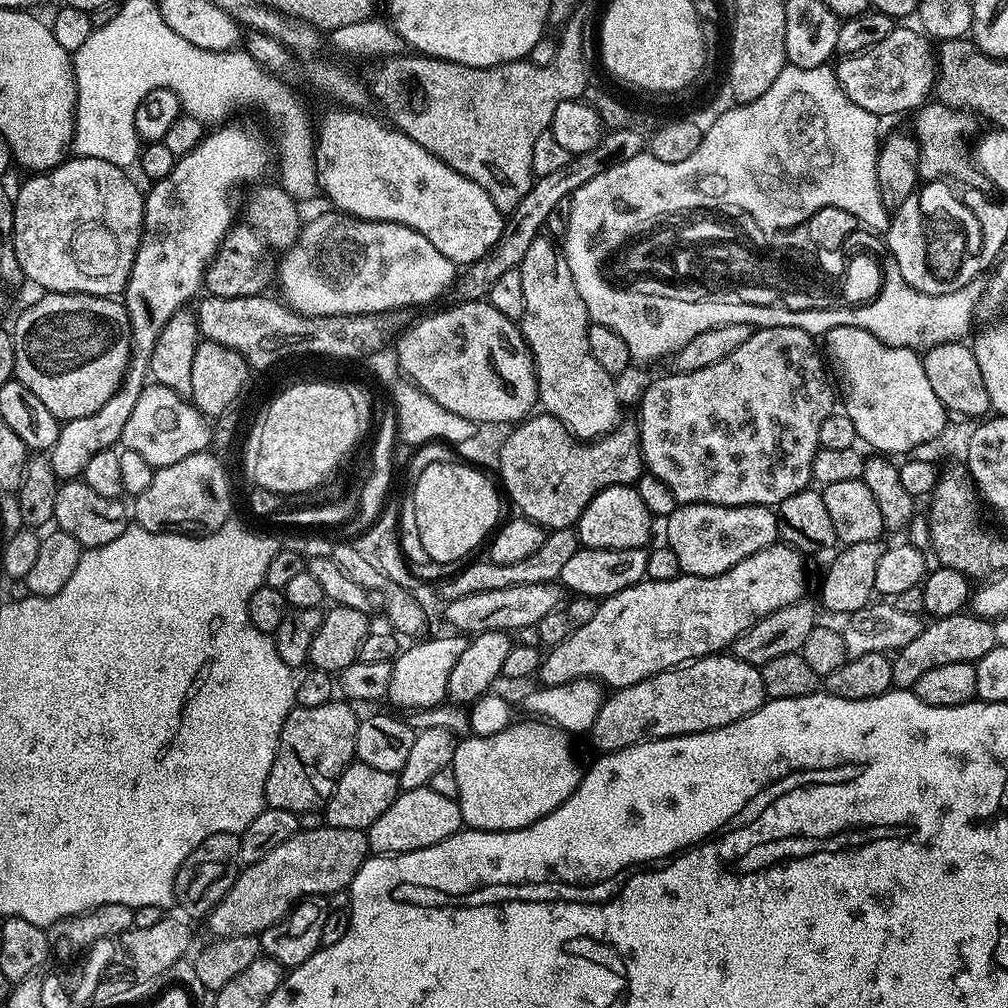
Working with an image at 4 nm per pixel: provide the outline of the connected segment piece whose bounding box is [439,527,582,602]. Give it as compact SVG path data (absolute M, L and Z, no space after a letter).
M575 527L557 528L551 534L545 535L542 546L538 546L538 550L530 554L530 558L522 558L522 562L499 564L487 558L473 559L439 585L441 601L457 600L466 594L482 594L482 590L502 590L505 586L530 586L559 581L562 566L566 566L566 561L581 547Z

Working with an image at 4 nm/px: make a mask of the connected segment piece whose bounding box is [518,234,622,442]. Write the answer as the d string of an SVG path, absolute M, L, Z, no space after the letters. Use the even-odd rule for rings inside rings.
M541 234L530 242L519 266L526 310L519 320L520 333L536 363L536 395L547 415L568 427L578 440L599 440L621 423L617 381L590 354L588 311L570 274L557 241ZM544 407L544 408L543 408Z

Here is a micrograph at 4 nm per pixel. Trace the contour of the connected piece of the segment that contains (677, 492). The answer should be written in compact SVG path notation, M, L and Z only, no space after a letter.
M781 324L760 326L753 331L750 338L746 338L746 342L742 342L742 346L738 346L738 350L734 350L734 354L726 354L726 358L706 366L705 369L693 372L676 370L672 374L673 376L664 376L661 380L654 381L645 390L644 397L640 400L638 427L640 430L640 452L644 456L645 469L651 475L662 478L662 482L666 482L666 486L670 486L670 494L674 494L677 505L721 504L727 508L737 508L743 504L778 506L783 500L790 498L790 494L803 492L813 483L812 459L814 454L821 449L818 442L818 429L821 428L822 421L834 410L834 404L832 404L834 384L826 371L821 349L810 333Z

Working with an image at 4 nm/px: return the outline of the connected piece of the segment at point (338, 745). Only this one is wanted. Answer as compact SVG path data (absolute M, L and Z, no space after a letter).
M334 698L322 706L293 708L282 726L276 757L264 787L264 803L278 810L302 813L323 809L332 797L336 779L353 763L358 715L351 703Z

